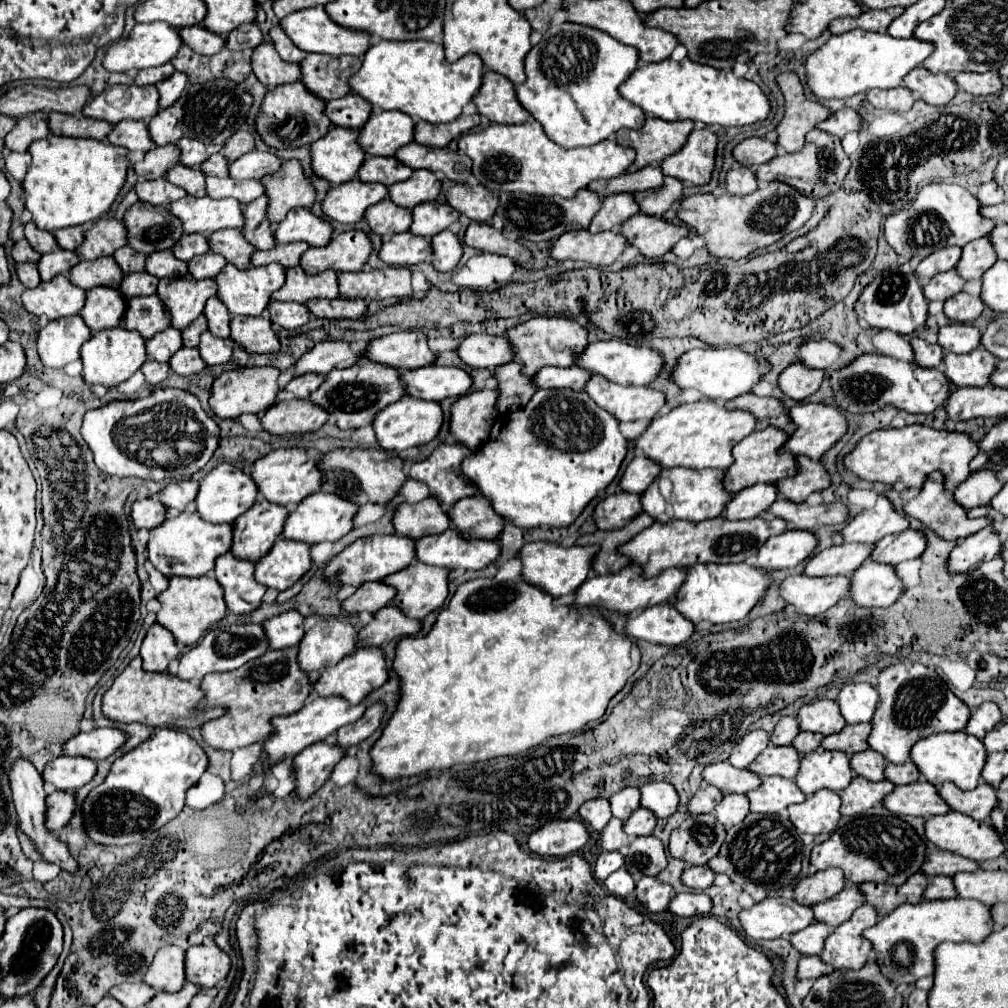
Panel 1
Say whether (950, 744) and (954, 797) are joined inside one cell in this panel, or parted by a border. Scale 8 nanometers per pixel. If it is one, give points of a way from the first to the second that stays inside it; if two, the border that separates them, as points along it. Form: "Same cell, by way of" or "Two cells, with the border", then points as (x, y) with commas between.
Two cells, with the border (936, 787), (945, 782), (950, 782), (955, 784), (957, 788), (967, 791), (974, 790), (982, 781)

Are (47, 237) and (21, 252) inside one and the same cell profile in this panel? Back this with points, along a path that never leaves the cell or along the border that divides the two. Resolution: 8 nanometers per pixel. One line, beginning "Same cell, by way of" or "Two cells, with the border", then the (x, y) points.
Two cells, with the border (25, 237), (29, 241), (31, 248), (33, 248), (33, 250), (36, 250), (37, 252), (40, 252), (42, 255)

